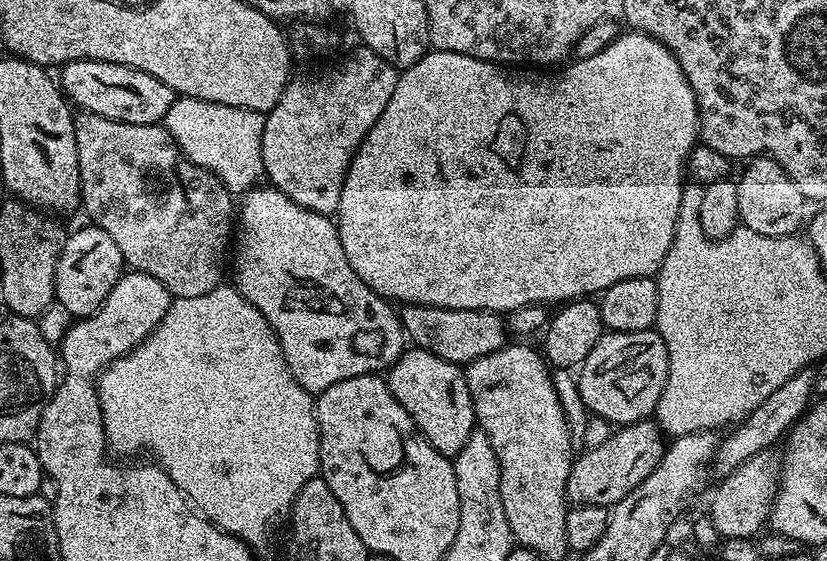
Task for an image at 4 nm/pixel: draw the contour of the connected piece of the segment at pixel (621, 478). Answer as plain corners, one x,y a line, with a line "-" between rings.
655,419
639,420
637,424
626,424
615,429
616,432
605,439
602,446
597,448
585,447
584,453
577,455
572,462
570,470
570,478
568,479
567,497
573,505
578,504
603,504
611,506
619,502
622,498
626,498
626,494
630,494
630,490
642,483
646,478
650,478
650,474
658,466
661,456
664,454
666,447
666,437
660,431
659,424

